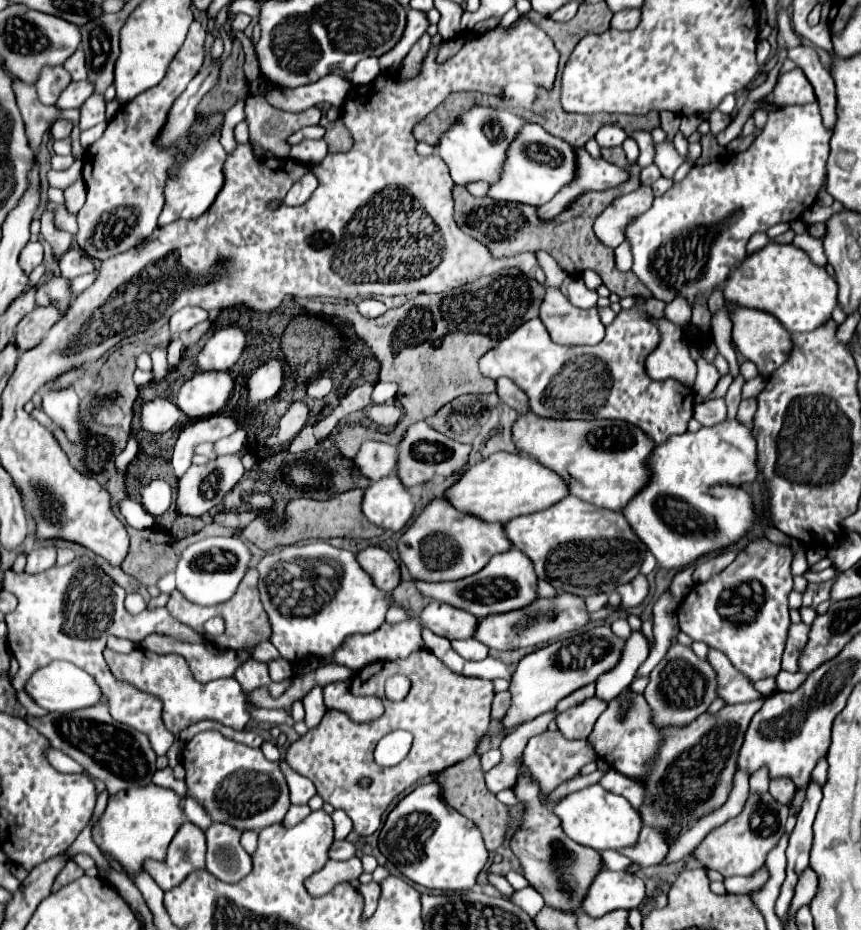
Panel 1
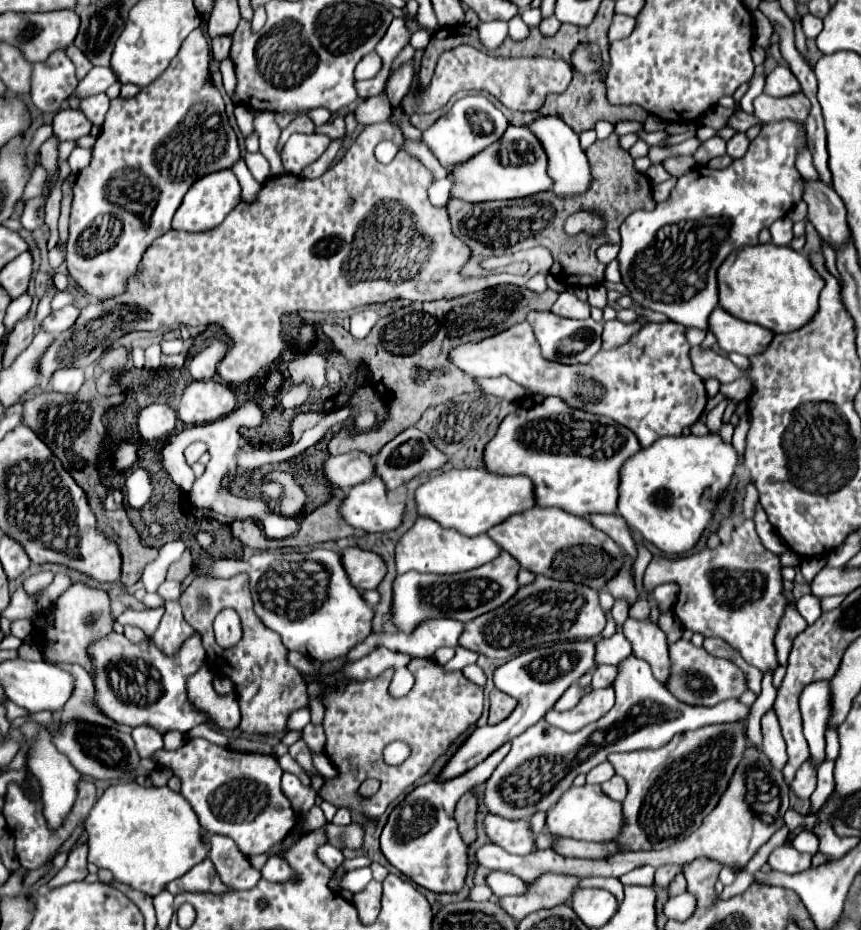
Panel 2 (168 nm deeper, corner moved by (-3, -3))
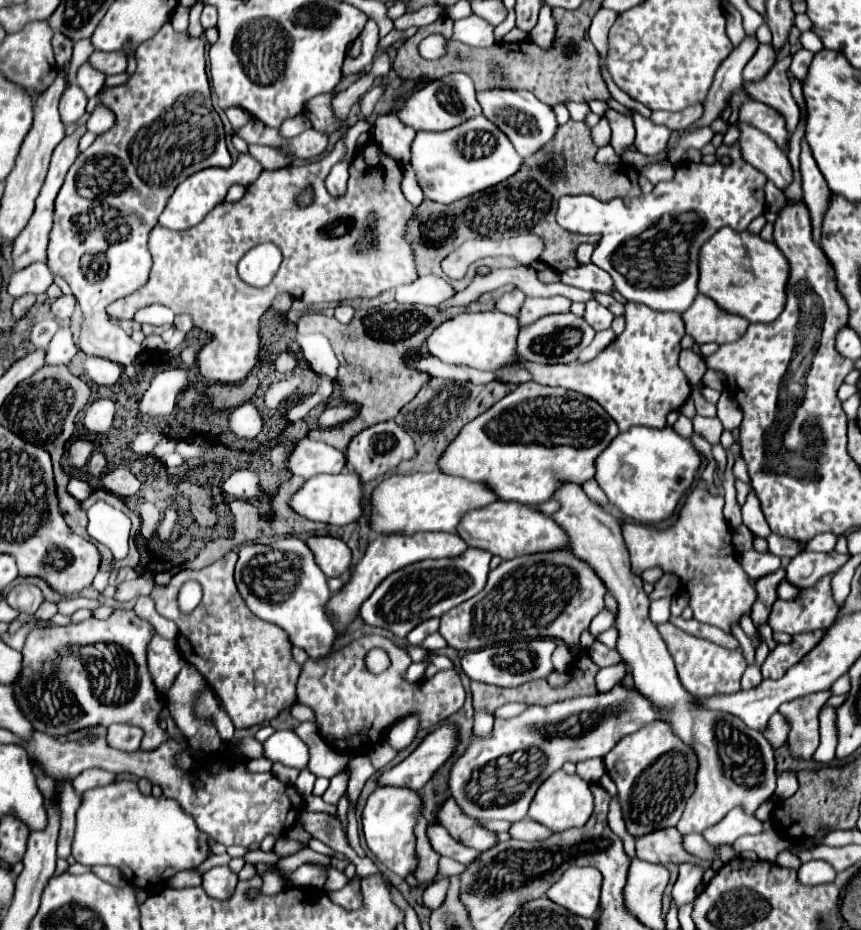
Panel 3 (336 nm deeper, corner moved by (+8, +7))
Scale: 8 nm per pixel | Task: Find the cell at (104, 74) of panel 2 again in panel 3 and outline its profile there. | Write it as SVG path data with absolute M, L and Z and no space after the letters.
M94 52L88 62L102 74L110 76L110 74L122 74L126 72L126 58L124 54L118 52Z

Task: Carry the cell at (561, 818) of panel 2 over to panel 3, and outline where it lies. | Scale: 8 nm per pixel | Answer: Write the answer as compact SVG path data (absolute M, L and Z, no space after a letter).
M558 770L558 774L552 774L550 780L546 780L538 788L538 792L530 804L528 816L534 822L548 826L552 832L564 832L568 828L584 826L588 822L588 818L592 816L592 810L594 810L594 798L592 798L588 782L584 782L578 774L568 776L568 774L564 774L564 770Z

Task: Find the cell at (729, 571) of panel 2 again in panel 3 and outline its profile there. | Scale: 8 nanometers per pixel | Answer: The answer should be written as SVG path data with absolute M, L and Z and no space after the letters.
M694 488L680 510L680 518L672 528L658 530L636 522L622 526L626 546L632 560L632 572L642 574L648 568L662 568L666 574L680 578L686 588L694 618L704 624L718 626L732 634L732 626L740 624L742 616L752 614L756 602L754 582L744 572L738 552L732 544L732 528L722 516L722 496L712 496L704 488Z

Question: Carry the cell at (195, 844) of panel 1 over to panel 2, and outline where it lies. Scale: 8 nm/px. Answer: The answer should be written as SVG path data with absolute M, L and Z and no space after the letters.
M203 860L193 870L189 870L183 878L173 880L167 890L171 894L183 894L183 892L211 892L211 894L225 894L231 892L231 888L225 888L221 884L221 878L217 876L211 860Z

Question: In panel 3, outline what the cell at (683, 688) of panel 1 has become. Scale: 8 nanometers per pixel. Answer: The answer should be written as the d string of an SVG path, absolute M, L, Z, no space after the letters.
M672 622L660 624L658 632L662 634L662 638L668 646L668 652L672 654L672 658L676 662L676 670L678 670L678 678L680 678L682 686L692 696L700 698L700 696L712 696L718 692L730 694L730 692L740 690L740 678L746 670L746 660L742 656L742 650L726 650L704 638L690 636L684 630L672 626Z

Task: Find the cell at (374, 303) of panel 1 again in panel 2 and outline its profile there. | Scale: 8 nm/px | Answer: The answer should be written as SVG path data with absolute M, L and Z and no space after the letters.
M361 308L361 310L357 310L357 312L351 314L351 328L349 328L349 332L351 332L355 338L365 338L365 336L371 332L371 328L375 326L377 318L379 318L379 316L377 316L375 310L371 310L371 308Z

